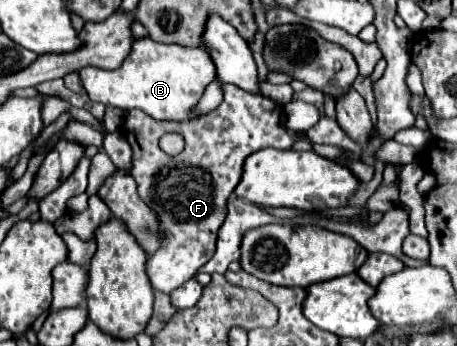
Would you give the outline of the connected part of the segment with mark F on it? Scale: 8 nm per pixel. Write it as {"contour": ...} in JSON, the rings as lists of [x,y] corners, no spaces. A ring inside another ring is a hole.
{"contour":[[[223,84],[223,104],[215,108],[213,112],[199,116],[193,122],[157,122],[149,118],[141,110],[129,110],[125,114],[125,122],[121,126],[121,134],[129,142],[133,156],[131,156],[131,168],[129,174],[137,182],[137,194],[141,200],[145,200],[151,210],[157,214],[159,220],[159,232],[161,232],[161,246],[157,248],[155,254],[151,254],[145,262],[145,272],[151,280],[151,286],[159,292],[169,294],[171,290],[179,288],[185,284],[189,278],[197,274],[197,270],[213,256],[215,252],[215,240],[217,232],[221,228],[221,222],[225,222],[227,214],[227,198],[235,190],[235,186],[241,180],[241,170],[243,162],[249,154],[261,150],[261,148],[291,148],[293,146],[293,136],[285,130],[281,124],[281,106],[275,104],[273,100],[257,94],[249,94],[233,84]],[[167,132],[177,132],[185,140],[185,148],[177,156],[167,156],[159,148],[159,138]]]}

